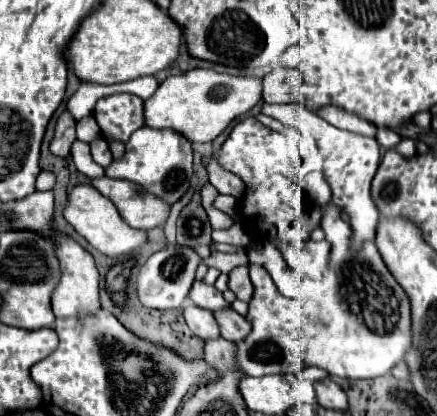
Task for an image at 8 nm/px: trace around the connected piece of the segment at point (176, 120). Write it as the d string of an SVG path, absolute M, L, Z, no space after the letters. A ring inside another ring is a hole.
M192 69L182 75L168 77L156 93L146 99L144 115L146 125L156 129L176 129L184 133L192 143L210 143L216 139L236 117L248 113L262 99L262 79L218 73L214 69ZM216 89L216 99L214 99Z

